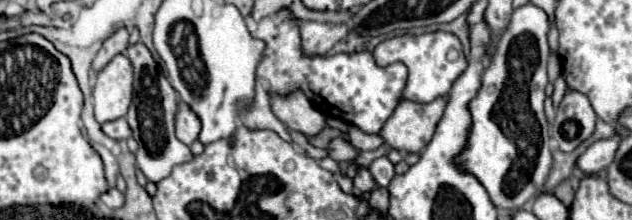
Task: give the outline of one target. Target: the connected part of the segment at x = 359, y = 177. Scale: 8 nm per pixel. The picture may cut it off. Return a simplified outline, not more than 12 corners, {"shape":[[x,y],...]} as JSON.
{"shape":[[359,169],[353,185],[361,193],[377,187],[367,169]]}

